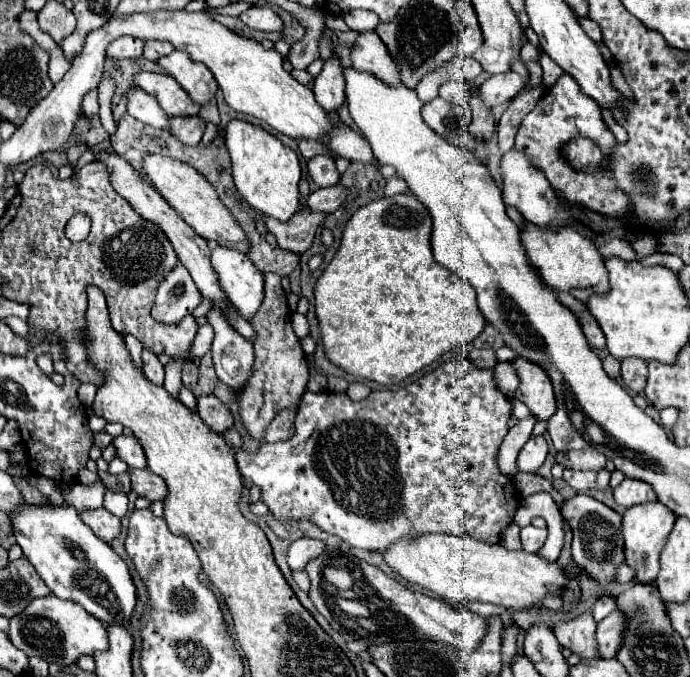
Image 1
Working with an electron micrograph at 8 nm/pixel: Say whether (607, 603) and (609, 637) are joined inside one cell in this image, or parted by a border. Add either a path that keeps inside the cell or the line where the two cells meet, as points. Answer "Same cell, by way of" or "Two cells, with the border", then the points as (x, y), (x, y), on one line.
Two cells, with the border (597, 623), (601, 622), (602, 620), (604, 620), (604, 618), (606, 618), (606, 616), (609, 616), (610, 614), (612, 614), (612, 612), (616, 611)

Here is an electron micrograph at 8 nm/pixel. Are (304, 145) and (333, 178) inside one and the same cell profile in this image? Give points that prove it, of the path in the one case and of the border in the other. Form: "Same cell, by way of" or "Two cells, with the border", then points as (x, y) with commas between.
Two cells, with the border (306, 164), (308, 163), (308, 160), (310, 160), (310, 158), (314, 158), (314, 156), (326, 155), (330, 156), (331, 158), (334, 158), (335, 160)

